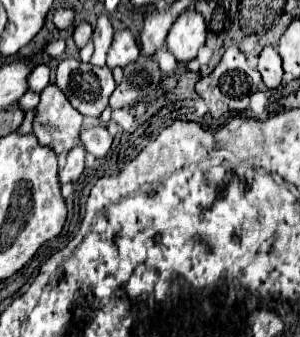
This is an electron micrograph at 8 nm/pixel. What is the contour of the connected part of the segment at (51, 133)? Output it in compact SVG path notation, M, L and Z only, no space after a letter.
M53 84L47 86L41 92L41 102L39 102L39 94L25 92L25 96L19 100L19 106L23 112L33 110L37 106L35 120L33 120L33 134L37 136L41 146L53 148L55 154L61 154L61 152L69 152L71 148L75 148L79 144L79 134L83 130L83 116L79 112L75 112L75 108L71 108L69 100L63 96L63 92L57 86L53 86Z

